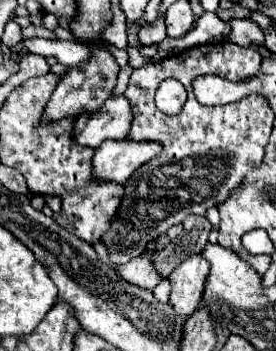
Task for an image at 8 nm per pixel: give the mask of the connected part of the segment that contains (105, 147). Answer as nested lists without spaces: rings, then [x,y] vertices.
[[[105,141],[95,149],[93,175],[103,181],[125,183],[137,165],[145,165],[157,153],[161,153],[157,141]]]

